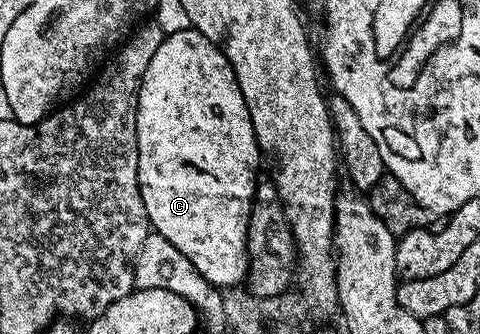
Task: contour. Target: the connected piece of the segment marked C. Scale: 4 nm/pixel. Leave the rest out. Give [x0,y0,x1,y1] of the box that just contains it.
[137,31,263,289]

